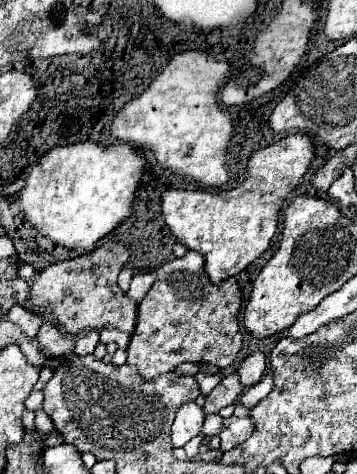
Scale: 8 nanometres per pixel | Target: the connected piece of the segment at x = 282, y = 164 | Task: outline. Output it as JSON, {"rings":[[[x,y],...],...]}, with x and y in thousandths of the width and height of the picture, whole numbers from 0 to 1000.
{"rings":[[[807,285],[706,327],[695,369],[661,399],[616,407],[471,399],[454,411],[454,458],[504,513],[571,538],[583,584],[599,597],[627,593],[667,580],[756,521],[801,416],[868,361],[880,331],[885,306],[868,285]]]}

